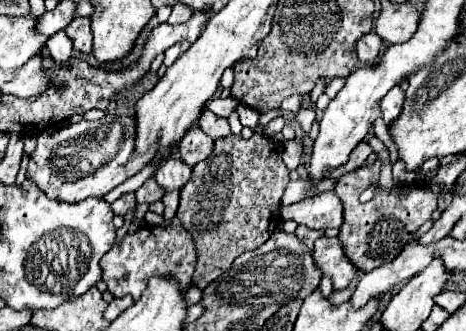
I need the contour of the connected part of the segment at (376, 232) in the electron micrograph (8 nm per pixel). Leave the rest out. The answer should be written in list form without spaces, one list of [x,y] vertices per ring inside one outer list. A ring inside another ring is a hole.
[[[377,159],[373,165],[363,165],[351,173],[345,173],[339,177],[335,187],[335,193],[345,207],[345,221],[341,225],[339,239],[347,257],[363,271],[371,271],[377,265],[393,261],[393,257],[397,257],[397,253],[401,253],[401,249],[413,239],[413,233],[431,219],[431,213],[437,207],[437,195],[429,193],[427,185],[415,185],[405,197],[399,197],[397,191],[383,191],[379,187],[379,173],[381,159]],[[371,185],[375,185],[375,197],[367,203],[359,203],[361,191]]]

